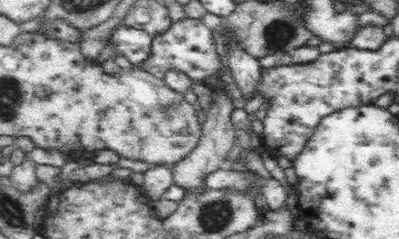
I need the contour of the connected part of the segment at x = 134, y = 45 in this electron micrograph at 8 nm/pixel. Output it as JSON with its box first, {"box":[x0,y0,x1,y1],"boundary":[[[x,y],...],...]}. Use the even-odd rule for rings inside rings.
{"box":[109,26,155,65],"boundary":[[[117,26],[109,42],[115,42],[131,64],[147,65],[151,63],[151,57],[155,57],[153,36],[145,31],[125,30]]]}

